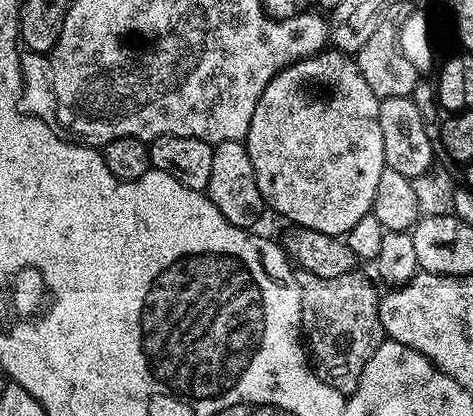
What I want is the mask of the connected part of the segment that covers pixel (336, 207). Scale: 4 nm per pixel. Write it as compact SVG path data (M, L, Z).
M331 52L315 53L279 70L269 87L261 91L245 144L257 175L257 187L270 212L272 209L288 217L292 226L343 237L371 213L373 195L377 195L377 182L385 167L379 118L381 99L365 83L365 75L361 75L354 56Z

